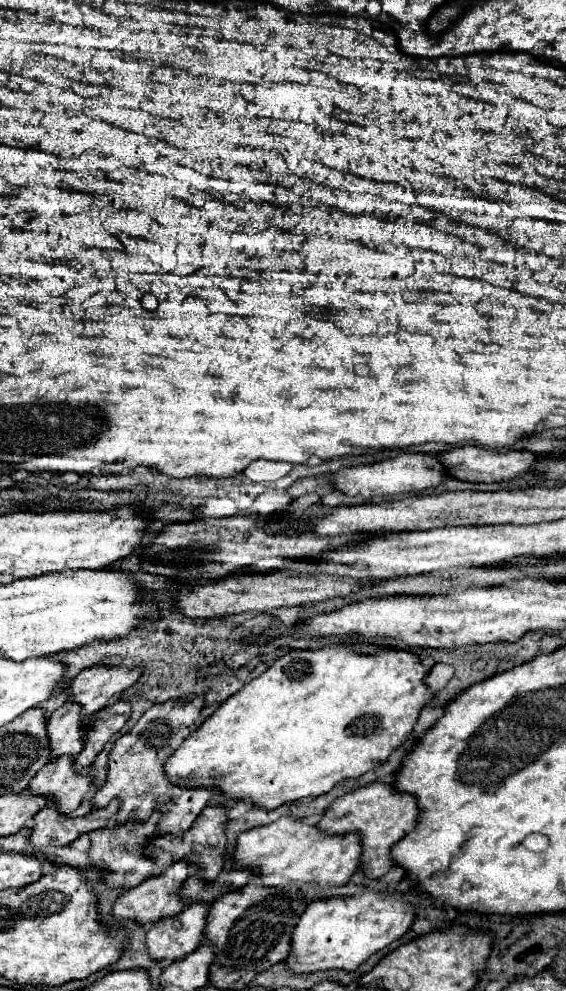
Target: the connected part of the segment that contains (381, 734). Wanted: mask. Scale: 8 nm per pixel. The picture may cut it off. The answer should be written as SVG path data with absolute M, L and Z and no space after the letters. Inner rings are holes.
M332 644L322 650L292 650L278 658L266 672L262 672L258 678L254 678L250 684L244 684L236 694L232 694L222 706L216 708L216 712L204 720L204 724L190 734L188 740L184 740L174 754L168 758L164 764L164 774L174 786L180 788L216 788L220 790L226 798L236 798L236 800L252 800L254 806L264 808L264 810L274 810L282 804L296 802L300 798L316 798L332 790L336 784L340 784L344 778L358 778L364 772L380 766L388 758L392 750L396 750L406 736L412 732L412 726L418 720L418 714L426 702L434 698L434 694L424 686L424 678L428 674L428 668L420 664L418 654L408 652L408 650L390 650L390 648L380 648L376 656L360 656L352 652L352 646L348 644Z

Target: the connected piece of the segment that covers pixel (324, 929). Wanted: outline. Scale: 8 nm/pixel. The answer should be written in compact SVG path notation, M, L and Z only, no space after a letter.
M364 892L350 898L316 900L306 906L290 936L290 954L286 966L294 974L312 974L320 970L356 970L374 952L386 948L414 922L414 908L400 894Z

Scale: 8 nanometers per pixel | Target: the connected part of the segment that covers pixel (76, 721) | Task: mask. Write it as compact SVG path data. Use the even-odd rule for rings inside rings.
M66 702L62 708L52 712L48 718L48 742L50 742L50 758L60 756L78 756L84 748L84 724L80 718L80 706L74 702Z

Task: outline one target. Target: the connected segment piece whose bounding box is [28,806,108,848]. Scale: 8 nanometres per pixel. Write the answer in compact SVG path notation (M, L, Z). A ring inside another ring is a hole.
M46 806L42 808L30 822L32 834L30 842L34 846L66 846L74 842L80 834L88 834L92 830L106 828L108 822L100 822L98 818L82 816L82 818L68 818L62 816L55 806Z

